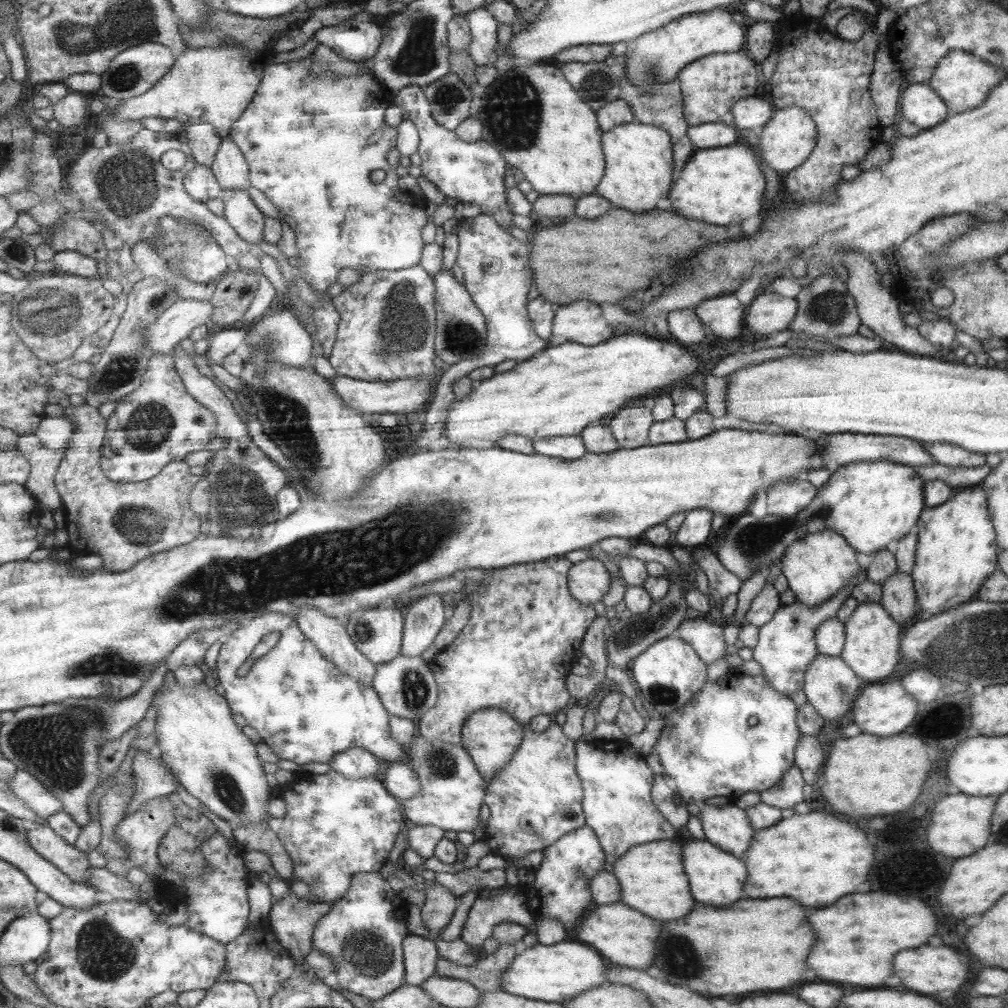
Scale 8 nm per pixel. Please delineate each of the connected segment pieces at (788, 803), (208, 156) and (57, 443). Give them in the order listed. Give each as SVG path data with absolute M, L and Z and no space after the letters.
M795 765L784 773L784 784L776 784L760 793L762 802L776 808L794 808L798 802L804 800L806 782L802 780L804 774Z
M208 121L187 124L187 127L183 137L191 145L197 163L213 167L223 144L218 127L214 127Z
M48 416L36 430L40 443L54 450L68 448L76 433L76 425L67 416Z

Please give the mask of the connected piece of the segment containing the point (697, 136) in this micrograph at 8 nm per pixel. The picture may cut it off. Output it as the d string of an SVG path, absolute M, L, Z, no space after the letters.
M707 122L698 126L689 126L687 136L696 150L700 150L732 145L738 140L738 132L740 130L735 126L728 126L721 122Z

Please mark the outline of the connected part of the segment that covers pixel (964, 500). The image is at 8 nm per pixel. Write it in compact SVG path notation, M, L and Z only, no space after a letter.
M977 485L976 487L957 488L955 496L948 499L945 504L940 504L938 507L925 507L917 525L920 527L920 530L918 533L914 569L912 569L911 575L918 598L919 615L931 617L943 614L944 612L947 612L947 610L959 607L962 602L970 602L972 598L976 598L980 584L982 584L982 582L984 582L992 572L996 572L996 569L998 569L998 553L1002 550L1002 548L997 544L997 534L995 532L994 524L992 524L992 520L990 520L990 513L988 513L988 497L986 497L981 486Z

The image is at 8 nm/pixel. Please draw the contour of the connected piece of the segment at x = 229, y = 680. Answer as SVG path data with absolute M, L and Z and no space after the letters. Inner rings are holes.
M270 612L245 623L245 626L236 631L232 639L222 646L216 676L218 682L225 688L225 695L232 705L232 710L243 715L248 724L258 729L264 741L272 746L282 759L295 761L298 765L329 764L340 752L348 748L364 747L374 752L382 761L388 761L390 764L409 762L408 748L393 735L392 714L384 706L384 701L376 687L362 684L360 679L342 672L342 669L328 659L324 652L320 651L320 647L308 638L295 616ZM272 632L281 633L278 646L264 658L260 657L247 677L239 676L239 669L254 654L256 646L262 642L266 634L272 634Z

